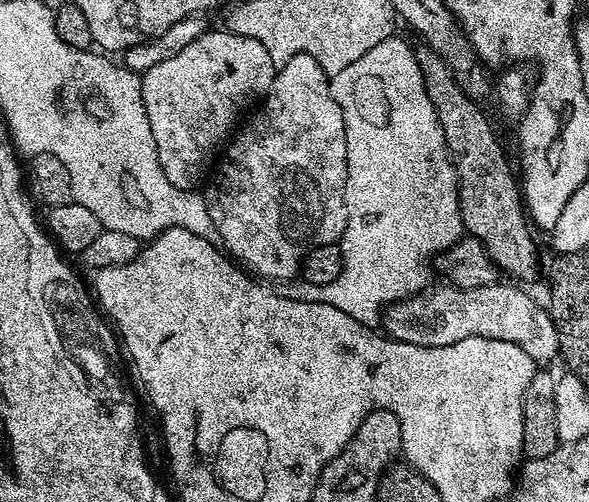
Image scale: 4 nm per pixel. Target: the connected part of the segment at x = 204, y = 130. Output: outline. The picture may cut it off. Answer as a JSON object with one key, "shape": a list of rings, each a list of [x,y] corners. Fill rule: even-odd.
{"shape":[[[208,29],[186,46],[182,53],[159,62],[142,75],[142,101],[146,105],[146,117],[150,117],[150,133],[154,133],[154,145],[158,149],[158,165],[162,165],[162,173],[166,173],[169,188],[196,191],[207,175],[209,178],[210,168],[217,162],[218,152],[229,142],[237,126],[236,118],[251,103],[256,105],[263,100],[272,87],[276,73],[277,68],[261,42],[253,37],[236,36],[227,29]]]}

